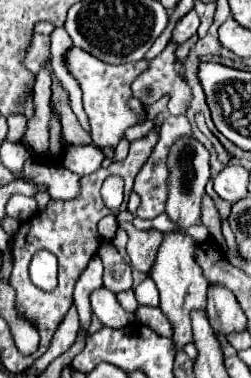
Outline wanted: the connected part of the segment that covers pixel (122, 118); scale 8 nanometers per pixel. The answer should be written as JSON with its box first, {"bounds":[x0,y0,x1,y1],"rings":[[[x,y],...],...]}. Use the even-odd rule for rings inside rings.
{"bounds":[66,48,148,146],"rings":[[[72,48],[66,56],[68,60],[68,70],[74,74],[74,78],[80,82],[80,88],[84,92],[84,110],[88,114],[90,120],[90,134],[92,134],[92,142],[96,146],[116,146],[120,136],[124,134],[126,128],[134,126],[138,122],[138,116],[134,116],[128,108],[126,108],[126,100],[130,98],[130,84],[134,82],[134,78],[146,70],[148,62],[140,60],[140,62],[132,62],[132,64],[122,64],[122,66],[112,66],[106,64],[94,56],[90,56],[88,52],[80,50],[80,48]]]}

